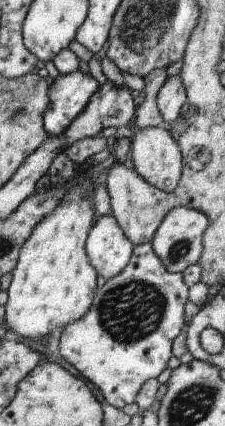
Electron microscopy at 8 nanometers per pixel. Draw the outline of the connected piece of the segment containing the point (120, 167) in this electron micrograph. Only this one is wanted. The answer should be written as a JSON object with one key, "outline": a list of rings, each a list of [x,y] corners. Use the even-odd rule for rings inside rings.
{"outline":[[[114,159],[105,177],[106,190],[110,198],[111,214],[117,221],[123,234],[132,242],[132,245],[150,241],[155,229],[163,217],[175,206],[178,206],[173,193],[160,191],[158,188],[145,182],[134,169],[126,168],[122,162]]]}

